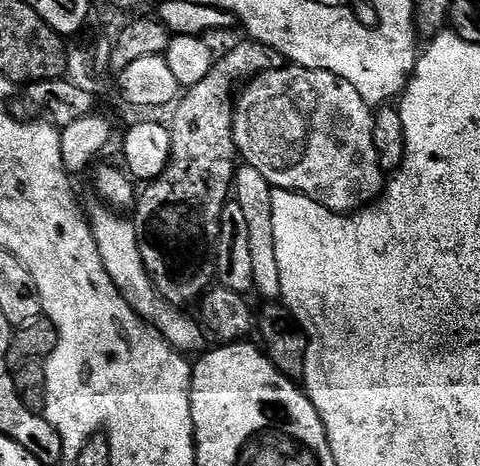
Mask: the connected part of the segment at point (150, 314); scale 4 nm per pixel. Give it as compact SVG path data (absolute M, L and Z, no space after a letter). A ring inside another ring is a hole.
M99 203L96 206L96 209L90 210L89 213L93 239L97 243L97 251L101 251L101 263L105 263L105 271L109 271L109 277L121 291L122 298L129 303L139 318L154 327L162 335L163 340L169 342L179 353L191 355L193 351L200 352L201 345L203 341L205 342L202 325L196 318L189 319L183 315L184 312L178 306L169 304L155 291L145 271L145 259L141 259L134 224L128 218L126 221L123 218L126 216L120 215L106 204Z

